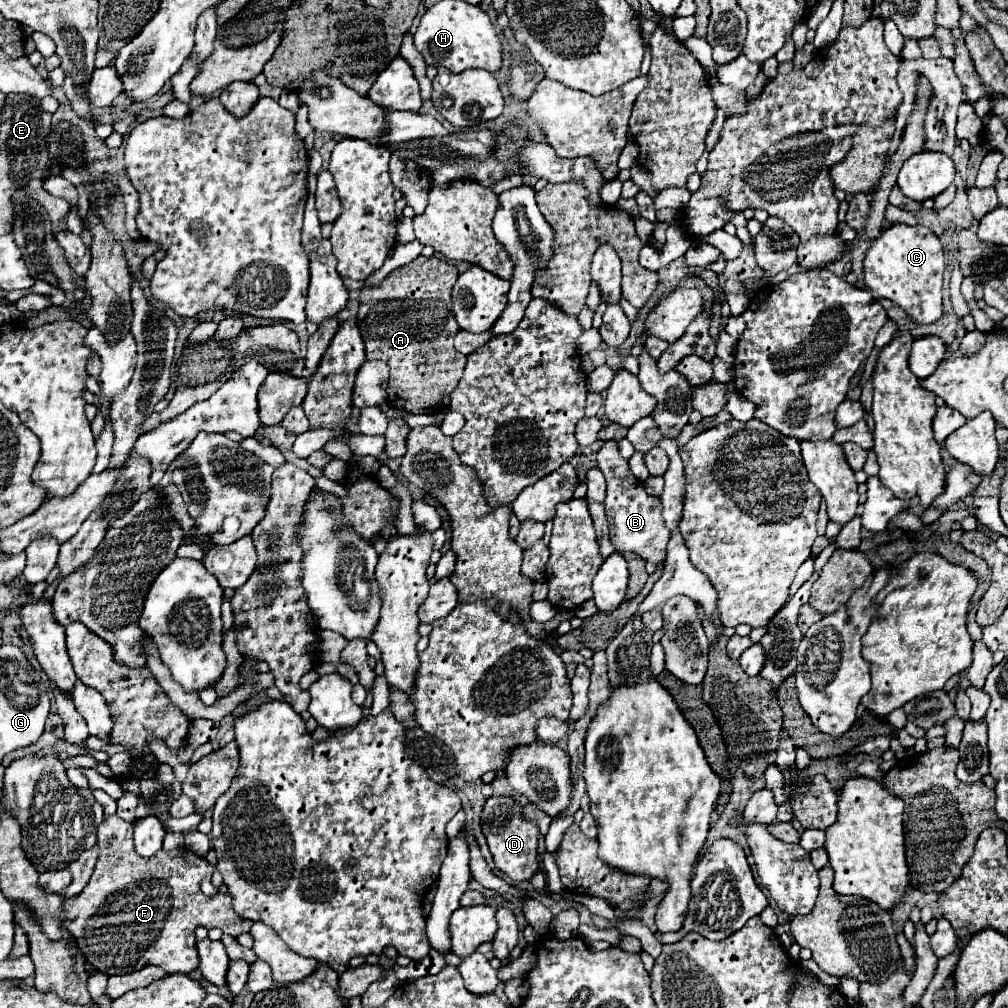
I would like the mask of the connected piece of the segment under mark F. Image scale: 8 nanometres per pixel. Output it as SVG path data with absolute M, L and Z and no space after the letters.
M111 815L99 825L97 843L101 849L97 867L81 891L73 899L63 899L65 923L73 933L85 959L107 975L129 975L135 969L157 965L167 973L191 973L199 967L195 947L195 927L223 929L238 937L249 931L253 921L233 911L229 893L205 897L199 889L201 879L213 873L213 867L181 847L173 851L157 851L153 859L145 859L133 849L133 825Z

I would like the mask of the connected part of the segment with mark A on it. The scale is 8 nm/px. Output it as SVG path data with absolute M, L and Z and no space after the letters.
M417 257L413 263L391 271L381 285L361 289L359 307L359 329L367 347L367 359L381 359L389 365L391 377L387 387L387 401L391 407L407 413L439 413L449 407L451 393L457 387L467 357L453 347L453 337L459 331L457 321L451 313L451 287L455 285L459 273L455 265L439 257Z

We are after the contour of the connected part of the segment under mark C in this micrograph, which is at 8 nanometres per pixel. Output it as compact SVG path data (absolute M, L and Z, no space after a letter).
M893 225L877 237L865 257L865 285L873 295L891 299L899 305L911 321L929 325L943 315L941 287L943 287L945 255L939 237L923 225Z

